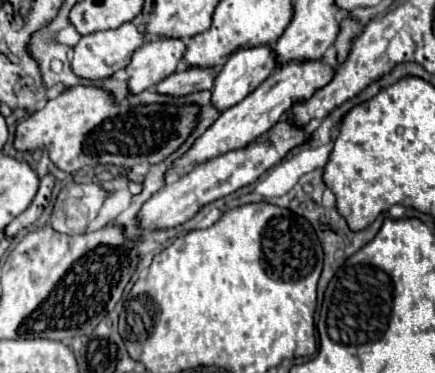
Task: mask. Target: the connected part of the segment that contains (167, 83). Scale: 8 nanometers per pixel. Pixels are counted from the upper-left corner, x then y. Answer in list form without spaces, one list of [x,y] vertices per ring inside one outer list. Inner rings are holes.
[[[180,67],[180,71],[174,71],[164,81],[160,81],[156,85],[156,91],[180,97],[202,89],[212,89],[214,79],[216,73],[212,67]]]

